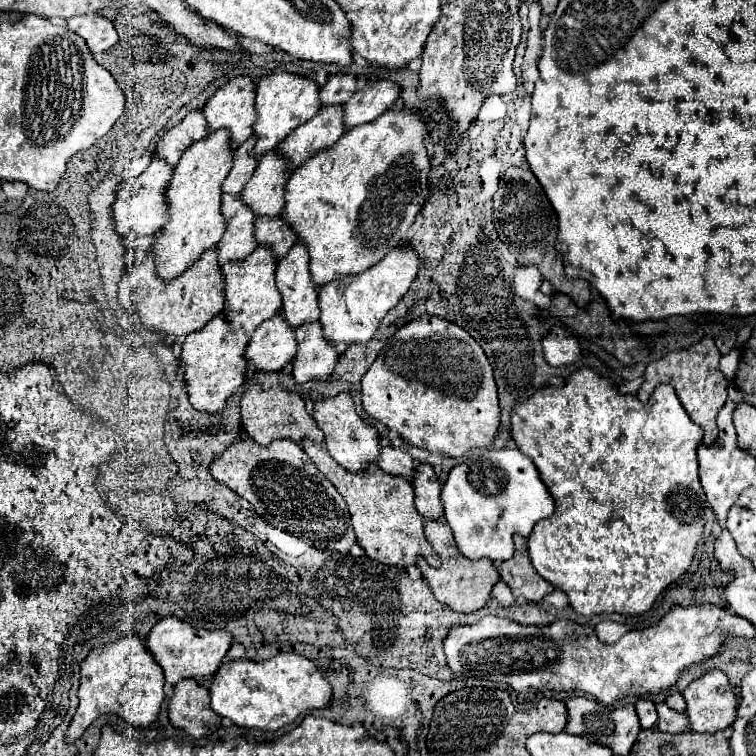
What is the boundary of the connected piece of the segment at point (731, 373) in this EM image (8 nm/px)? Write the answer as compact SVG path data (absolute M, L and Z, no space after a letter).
M732 349L728 354L724 355L720 359L720 369L723 375L731 382L737 371L737 367L740 361L740 353L737 349Z

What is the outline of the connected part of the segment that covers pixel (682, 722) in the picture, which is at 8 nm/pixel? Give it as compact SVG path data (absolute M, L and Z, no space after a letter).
M663 701L655 703L659 719L657 719L657 729L667 731L667 733L679 733L679 731L689 731L689 721L685 715L671 711Z

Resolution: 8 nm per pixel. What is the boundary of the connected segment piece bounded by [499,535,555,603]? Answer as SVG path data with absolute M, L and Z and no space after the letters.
M515 535L513 541L515 541L515 555L513 559L503 561L499 565L499 575L511 587L515 597L525 597L527 601L535 603L543 599L543 595L551 593L555 587L535 571L527 553L527 541L521 535Z

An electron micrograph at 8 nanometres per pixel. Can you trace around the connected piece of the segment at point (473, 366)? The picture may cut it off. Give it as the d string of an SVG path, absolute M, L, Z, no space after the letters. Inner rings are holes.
M423 315L395 331L395 335L389 337L379 351L375 363L363 375L361 393L363 409L375 421L397 431L415 447L439 451L449 457L461 457L475 447L491 445L499 427L499 397L495 389L493 369L483 349L465 329L441 317ZM453 393L473 393L473 397L459 397Z

